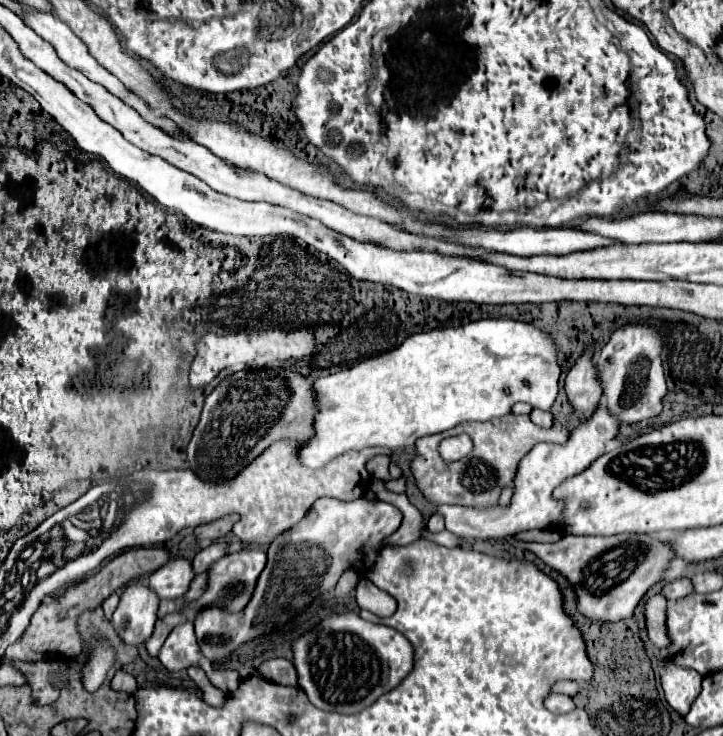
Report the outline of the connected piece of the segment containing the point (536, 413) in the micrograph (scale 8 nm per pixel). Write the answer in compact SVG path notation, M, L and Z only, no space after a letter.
M533 409L533 411L531 411L531 421L533 421L535 425L539 425L539 427L549 429L551 423L553 423L553 417L551 417L551 413L545 413L545 411L539 411L539 409Z

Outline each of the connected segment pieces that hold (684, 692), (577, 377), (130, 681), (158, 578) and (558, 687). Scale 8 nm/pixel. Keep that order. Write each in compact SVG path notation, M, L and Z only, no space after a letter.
M673 663L665 665L665 675L661 677L665 699L681 717L689 713L691 703L701 693L701 679L703 677L693 669L681 669Z
M587 349L565 377L565 393L579 417L589 419L595 413L601 401L601 385L595 379L595 367Z
M117 669L115 677L113 677L113 689L115 691L137 691L135 677L129 675L125 669Z
M173 559L169 565L163 565L149 577L149 587L157 593L159 599L179 599L189 589L193 579L191 563L185 559Z
M557 681L553 687L551 687L553 693L565 693L569 697L573 697L577 691L579 691L579 683L577 681Z

